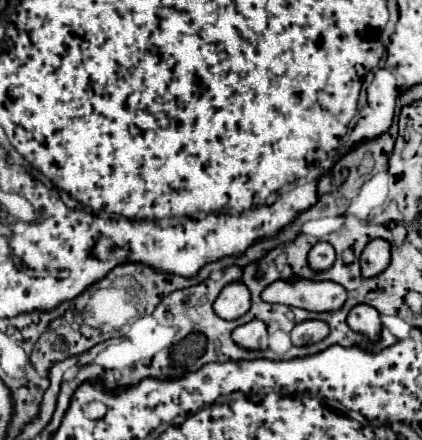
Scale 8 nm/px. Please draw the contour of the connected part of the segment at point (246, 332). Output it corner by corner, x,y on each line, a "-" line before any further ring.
261,320
233,330
233,342
245,350
267,350
267,328

